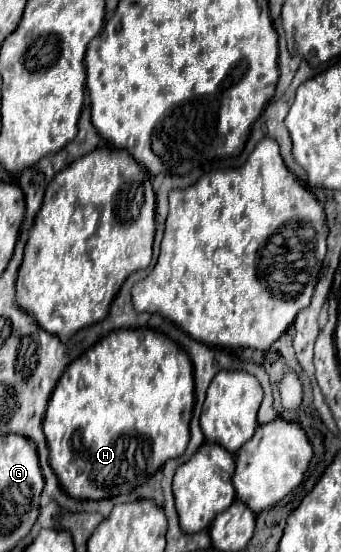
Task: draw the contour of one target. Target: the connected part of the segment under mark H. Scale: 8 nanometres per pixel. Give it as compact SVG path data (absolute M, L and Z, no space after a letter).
M147 327L113 331L67 367L49 399L43 419L49 465L73 499L99 501L127 495L157 473L167 459L183 455L191 439L189 419L193 401L191 359L173 339Z

